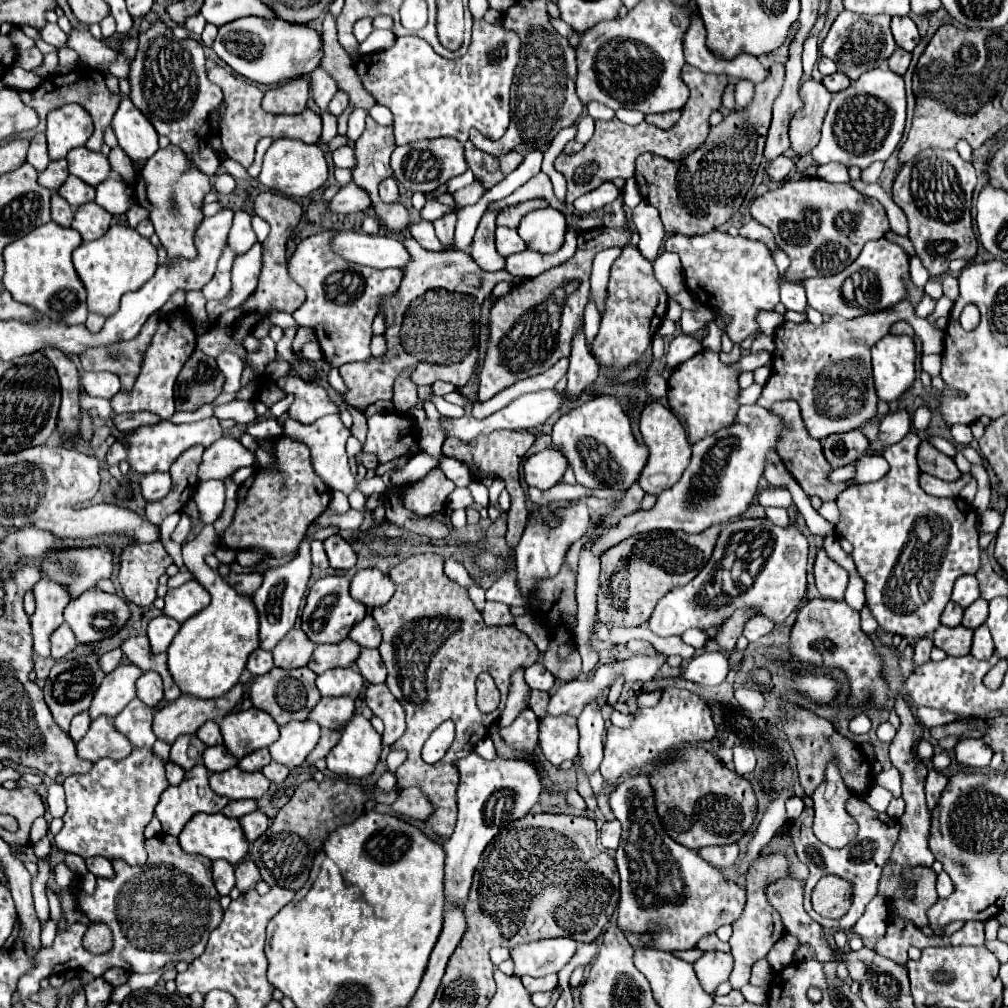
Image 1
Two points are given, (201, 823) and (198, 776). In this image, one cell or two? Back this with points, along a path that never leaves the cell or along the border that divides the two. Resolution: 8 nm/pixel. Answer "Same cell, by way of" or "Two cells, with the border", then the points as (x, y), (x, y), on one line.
Two cells, with the border (178, 837), (180, 835), (180, 832), (182, 832), (182, 830), (186, 827), (186, 824), (196, 814), (217, 814), (218, 812), (221, 812)

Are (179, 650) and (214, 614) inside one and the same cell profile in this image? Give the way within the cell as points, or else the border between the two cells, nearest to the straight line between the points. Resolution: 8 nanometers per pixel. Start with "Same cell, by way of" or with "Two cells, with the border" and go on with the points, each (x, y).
Same cell, by way of (189, 634)

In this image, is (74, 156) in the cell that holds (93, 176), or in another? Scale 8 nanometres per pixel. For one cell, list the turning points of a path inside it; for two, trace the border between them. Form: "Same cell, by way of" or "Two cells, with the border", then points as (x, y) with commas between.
Same cell, by way of (87, 176)

